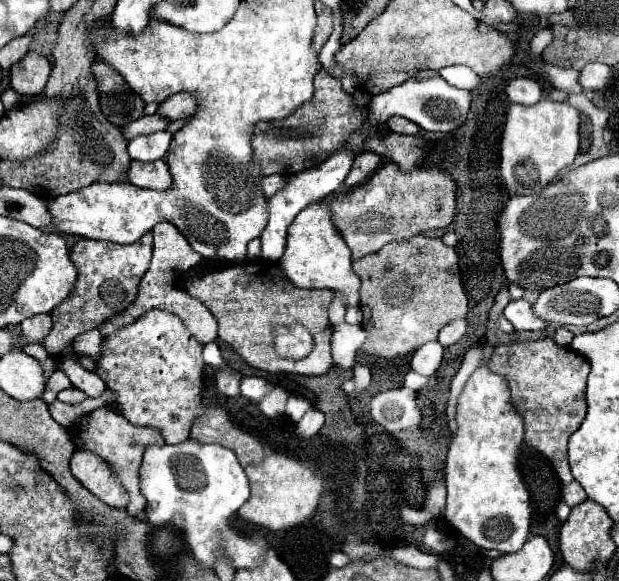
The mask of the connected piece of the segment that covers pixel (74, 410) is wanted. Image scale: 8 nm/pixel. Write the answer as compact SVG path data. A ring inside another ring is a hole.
M109 390L103 393L99 398L87 398L82 403L62 403L62 401L54 401L48 409L52 419L62 425L62 427L72 427L80 417L84 417L86 413L94 411L103 406L108 406L114 402L114 394Z

